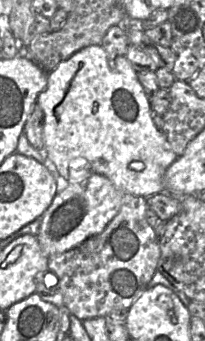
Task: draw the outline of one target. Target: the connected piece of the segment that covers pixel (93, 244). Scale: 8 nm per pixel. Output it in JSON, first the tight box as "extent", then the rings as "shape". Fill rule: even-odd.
{"extent":[47,194,160,321],"shape":[[[123,194],[120,210],[106,228],[79,246],[47,256],[47,269],[56,275],[64,307],[84,321],[106,317],[115,309],[129,309],[147,289],[160,259],[159,237],[146,221],[145,197]]]}

